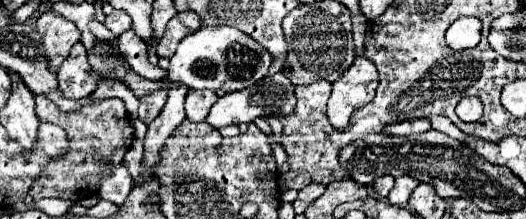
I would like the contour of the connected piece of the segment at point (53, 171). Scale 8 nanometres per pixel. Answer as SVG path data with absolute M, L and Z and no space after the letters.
M45 94L35 96L37 116L41 122L53 122L61 126L69 136L69 152L55 162L49 162L43 174L33 182L29 194L33 200L41 198L63 198L71 202L79 202L87 196L93 196L99 188L99 170L95 162L99 158L111 158L111 162L121 162L127 148L131 146L133 134L129 124L129 114L125 110L125 102L121 98L105 98L81 106L75 112L63 112L55 102L51 102Z

